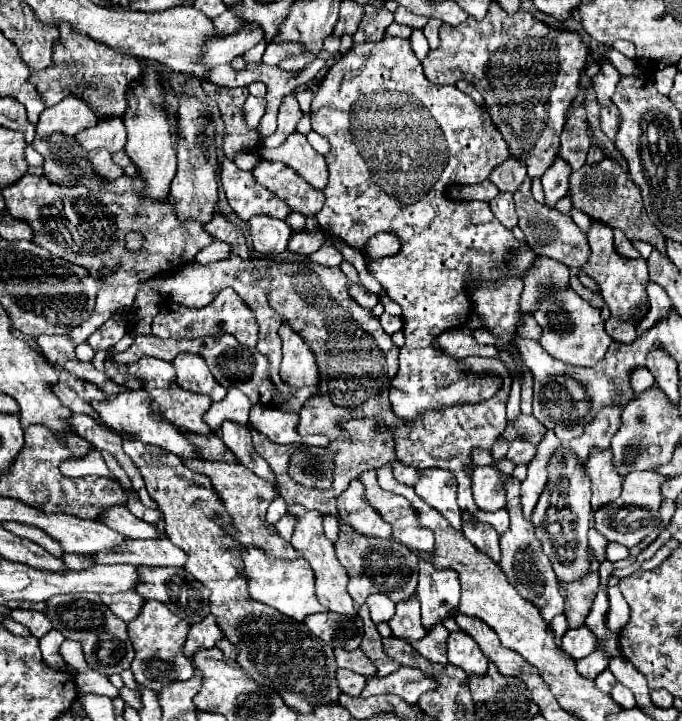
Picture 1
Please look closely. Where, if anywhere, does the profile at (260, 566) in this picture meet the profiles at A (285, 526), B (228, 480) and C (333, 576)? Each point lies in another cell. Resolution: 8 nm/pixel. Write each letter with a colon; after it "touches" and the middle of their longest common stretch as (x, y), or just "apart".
A: apart
B: touches (268, 553)
C: touches (314, 582)

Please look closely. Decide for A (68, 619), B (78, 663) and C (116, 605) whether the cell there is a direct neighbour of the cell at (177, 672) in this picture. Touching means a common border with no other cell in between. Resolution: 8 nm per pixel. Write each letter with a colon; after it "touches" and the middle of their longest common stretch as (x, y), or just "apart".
A: touches (132, 645)
B: apart
C: touches (138, 612)

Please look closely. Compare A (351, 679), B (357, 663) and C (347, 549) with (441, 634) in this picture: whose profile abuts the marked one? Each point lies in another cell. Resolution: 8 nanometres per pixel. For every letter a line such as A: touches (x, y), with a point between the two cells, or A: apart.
A: apart
B: apart
C: apart

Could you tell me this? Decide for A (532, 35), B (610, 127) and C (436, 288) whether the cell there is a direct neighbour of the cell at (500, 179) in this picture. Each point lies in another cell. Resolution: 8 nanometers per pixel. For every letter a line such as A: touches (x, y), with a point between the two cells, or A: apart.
A: touches (522, 162)
B: apart
C: touches (497, 166)

